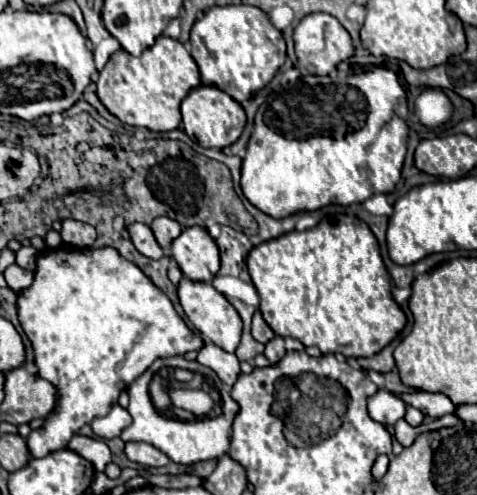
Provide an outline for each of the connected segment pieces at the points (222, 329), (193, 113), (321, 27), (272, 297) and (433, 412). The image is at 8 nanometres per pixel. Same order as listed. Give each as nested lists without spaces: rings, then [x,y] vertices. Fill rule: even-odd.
[[[184,276],[178,284],[178,296],[188,320],[196,326],[196,330],[202,334],[204,340],[212,340],[226,352],[234,352],[238,348],[242,336],[242,320],[224,294],[220,294],[210,282],[194,282]]]
[[[198,86],[188,92],[182,100],[180,112],[184,132],[204,148],[226,148],[234,144],[246,126],[244,108],[216,86]]]
[[[316,12],[300,20],[300,24],[294,28],[294,48],[297,57],[296,67],[301,76],[326,76],[340,62],[344,62],[354,54],[352,40],[348,32],[344,32],[344,26],[334,16],[324,16],[324,12]]]
[[[334,214],[324,218],[318,226],[306,230],[306,232],[288,232],[276,240],[268,240],[260,246],[256,246],[250,254],[248,254],[248,270],[252,276],[252,282],[258,290],[260,296],[260,312],[266,320],[266,324],[280,336],[292,336],[298,338],[304,346],[318,346],[322,352],[340,352],[344,356],[352,356],[352,358],[368,358],[374,356],[376,352],[380,352],[380,348],[384,348],[386,344],[390,344],[406,326],[406,314],[402,312],[402,308],[396,304],[396,300],[392,298],[392,284],[390,284],[390,274],[382,262],[380,256],[380,248],[378,248],[378,240],[372,234],[372,230],[368,228],[366,222],[358,220],[356,216],[346,216],[346,214]]]
[[[432,392],[404,394],[402,400],[406,404],[412,404],[412,406],[420,408],[430,418],[440,418],[440,416],[446,416],[446,414],[454,414],[456,408],[458,408],[448,396],[444,396],[444,394],[432,394]]]

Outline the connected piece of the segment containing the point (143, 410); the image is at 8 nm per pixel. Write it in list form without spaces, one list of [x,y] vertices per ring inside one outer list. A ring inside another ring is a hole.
[[[172,356],[172,358],[166,358],[166,360],[156,360],[130,388],[128,388],[128,396],[130,396],[130,406],[128,406],[128,412],[132,416],[132,424],[128,428],[122,430],[120,438],[124,442],[148,442],[152,446],[156,446],[158,450],[162,450],[170,460],[178,462],[178,464],[196,464],[200,460],[212,460],[212,458],[220,458],[228,452],[230,448],[230,428],[232,428],[232,422],[234,422],[234,416],[238,414],[238,404],[230,398],[228,390],[220,390],[222,394],[222,414],[216,416],[216,418],[202,418],[202,420],[178,420],[178,418],[168,418],[164,416],[160,410],[156,410],[156,406],[152,404],[152,398],[150,398],[150,392],[148,392],[148,384],[152,380],[152,376],[164,368],[164,366],[178,366],[178,368],[186,368],[186,370],[192,370],[192,372],[200,372],[204,376],[210,376],[212,380],[218,380],[216,374],[210,368],[202,366],[202,364],[196,364],[194,362],[188,362],[184,356]]]

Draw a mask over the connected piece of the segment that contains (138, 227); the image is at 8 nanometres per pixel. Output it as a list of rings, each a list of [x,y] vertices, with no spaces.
[[[134,222],[134,224],[128,226],[128,232],[130,232],[130,238],[132,238],[132,244],[136,246],[136,250],[140,254],[144,254],[144,256],[148,256],[152,260],[158,260],[158,258],[164,256],[160,244],[156,242],[156,238],[154,238],[154,234],[150,230],[150,226]]]

